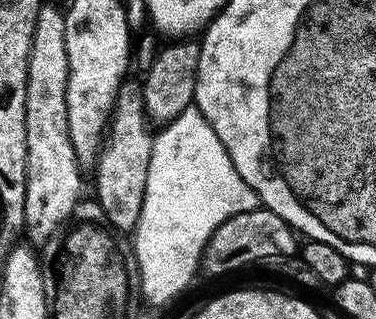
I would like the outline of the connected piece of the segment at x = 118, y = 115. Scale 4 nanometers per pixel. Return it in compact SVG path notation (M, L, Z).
M127 81L118 89L118 99L110 116L108 137L101 147L102 155L98 158L98 175L94 178L102 214L118 230L133 232L138 229L148 184L148 164L154 147L152 133L146 126L148 119L142 109L141 85L137 81Z

